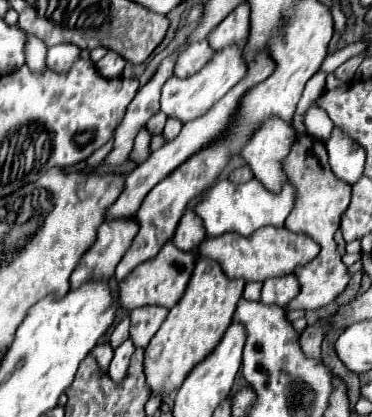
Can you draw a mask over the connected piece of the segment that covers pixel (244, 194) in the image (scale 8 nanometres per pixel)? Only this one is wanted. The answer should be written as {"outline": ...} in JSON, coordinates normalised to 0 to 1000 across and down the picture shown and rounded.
{"outline":[[[672,429],[667,439],[629,444],[618,434],[586,434],[570,444],[548,472],[522,496],[522,511],[543,525],[554,568],[591,568],[602,559],[640,559],[651,568],[672,568],[699,544],[763,544],[763,532],[790,494],[790,448],[772,434],[753,468],[726,468],[694,429]]]}

